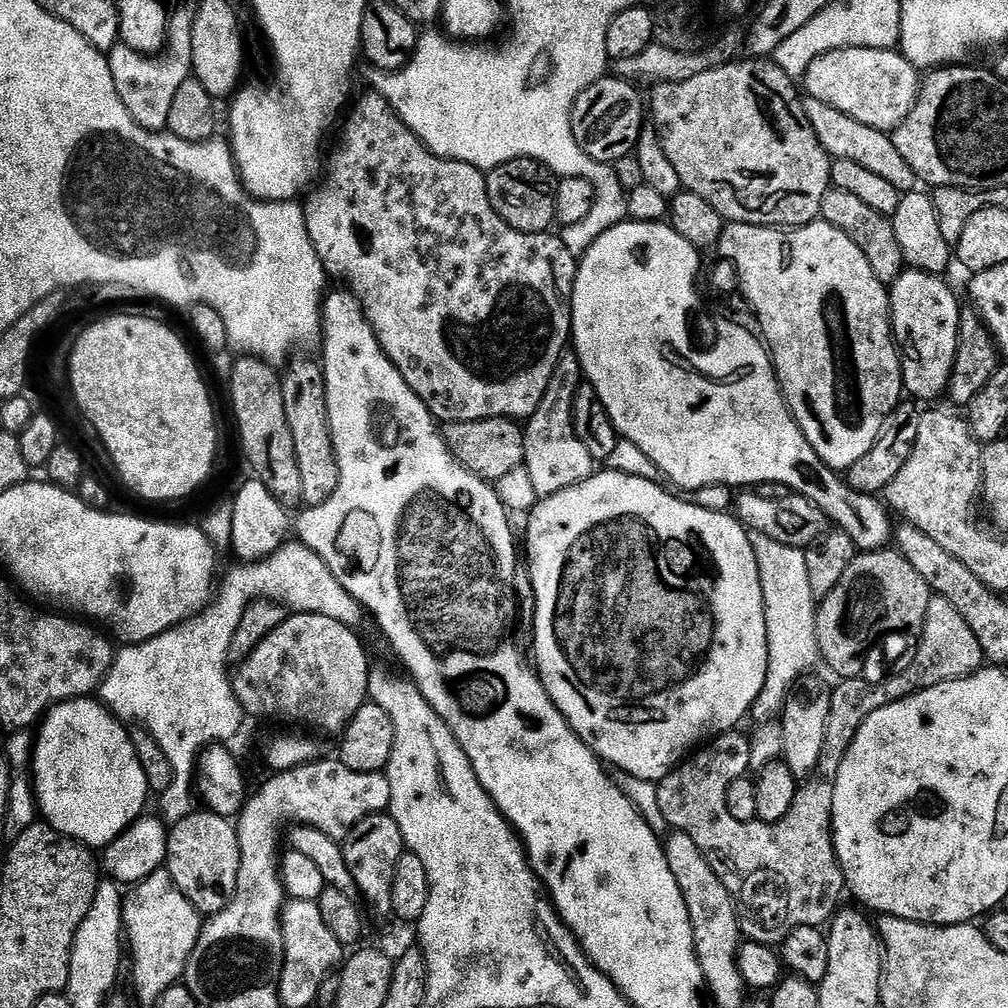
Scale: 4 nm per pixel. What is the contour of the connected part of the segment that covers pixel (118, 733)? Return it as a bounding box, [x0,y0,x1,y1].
[30,698,150,850]

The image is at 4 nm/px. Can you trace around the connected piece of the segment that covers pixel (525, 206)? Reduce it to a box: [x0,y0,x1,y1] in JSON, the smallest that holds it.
[487,158,557,232]

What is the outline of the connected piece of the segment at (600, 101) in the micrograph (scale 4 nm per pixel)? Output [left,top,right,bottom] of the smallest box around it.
[572,74,646,166]

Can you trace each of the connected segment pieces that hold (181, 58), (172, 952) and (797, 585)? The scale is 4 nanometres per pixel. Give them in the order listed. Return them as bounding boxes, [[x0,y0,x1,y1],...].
[[107,11,193,132],[124,871,202,1006],[749,532,820,717]]

